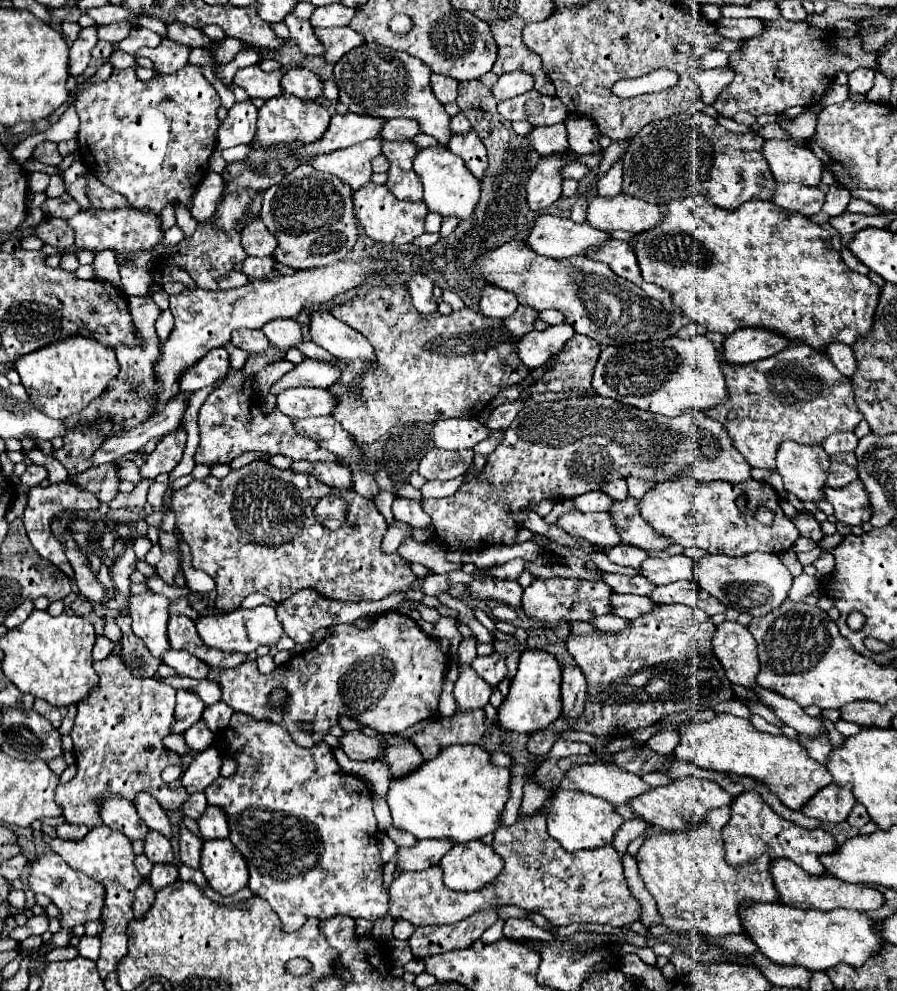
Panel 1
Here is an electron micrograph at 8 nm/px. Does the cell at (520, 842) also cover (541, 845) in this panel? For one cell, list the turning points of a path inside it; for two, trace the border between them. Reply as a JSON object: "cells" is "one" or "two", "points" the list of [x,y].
{"cells":"one","points":[[530,845]]}

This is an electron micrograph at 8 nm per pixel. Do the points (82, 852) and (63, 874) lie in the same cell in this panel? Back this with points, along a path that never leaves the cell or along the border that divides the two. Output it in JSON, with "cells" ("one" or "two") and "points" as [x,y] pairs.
{"cells":"two","points":[[53,850],[72,869],[88,875],[88,877],[95,879],[104,886],[105,903],[103,904],[100,918]]}

